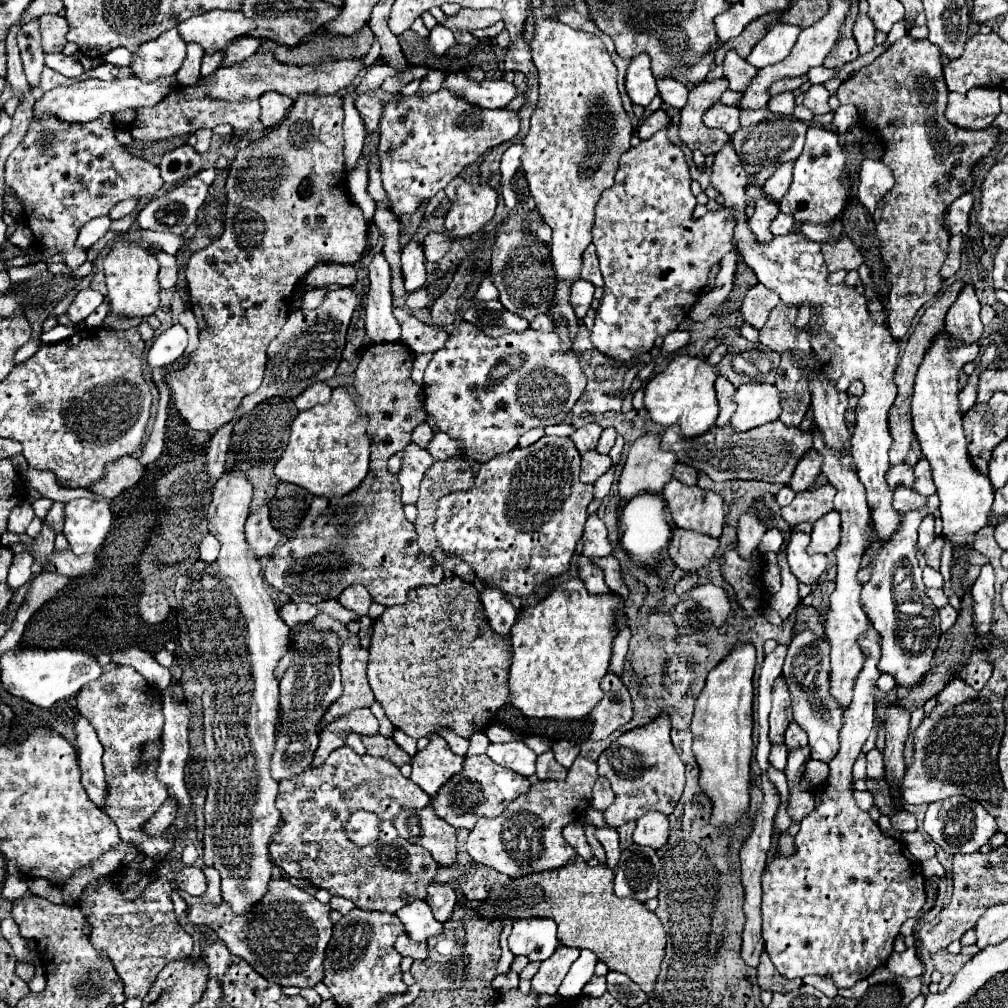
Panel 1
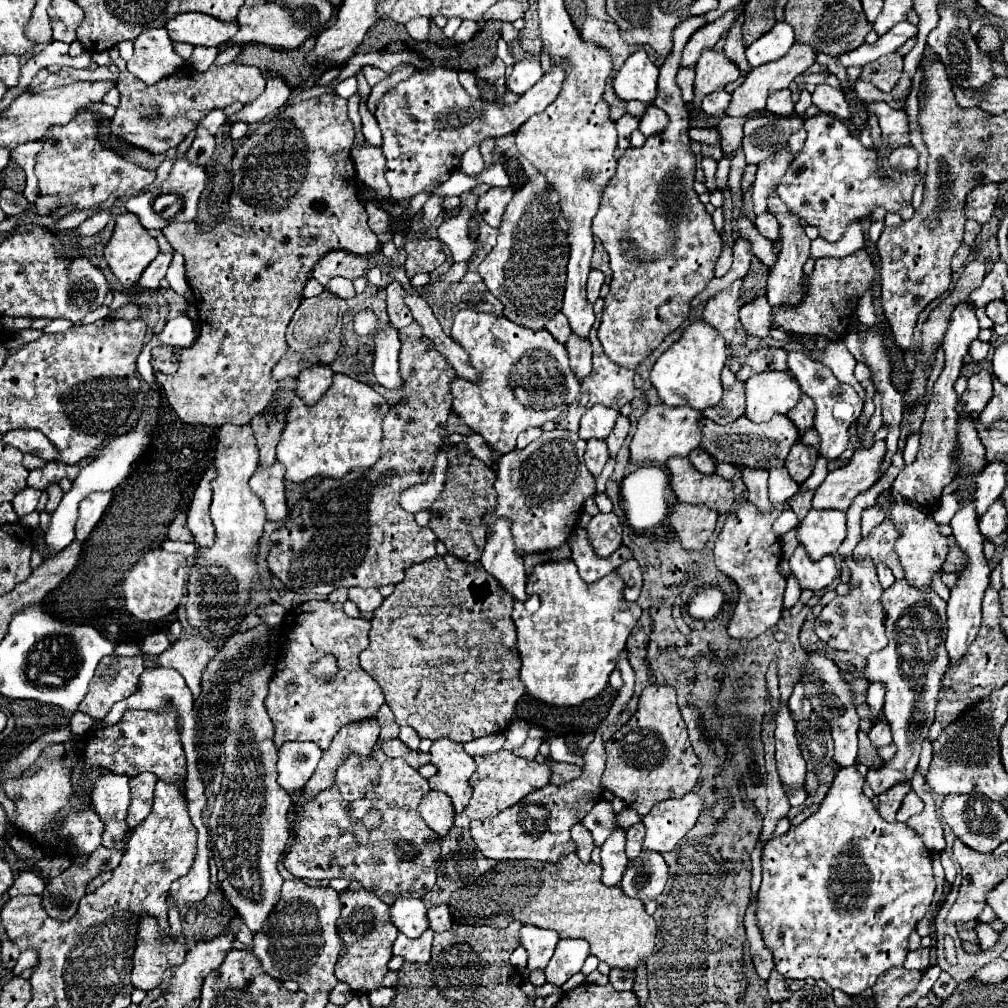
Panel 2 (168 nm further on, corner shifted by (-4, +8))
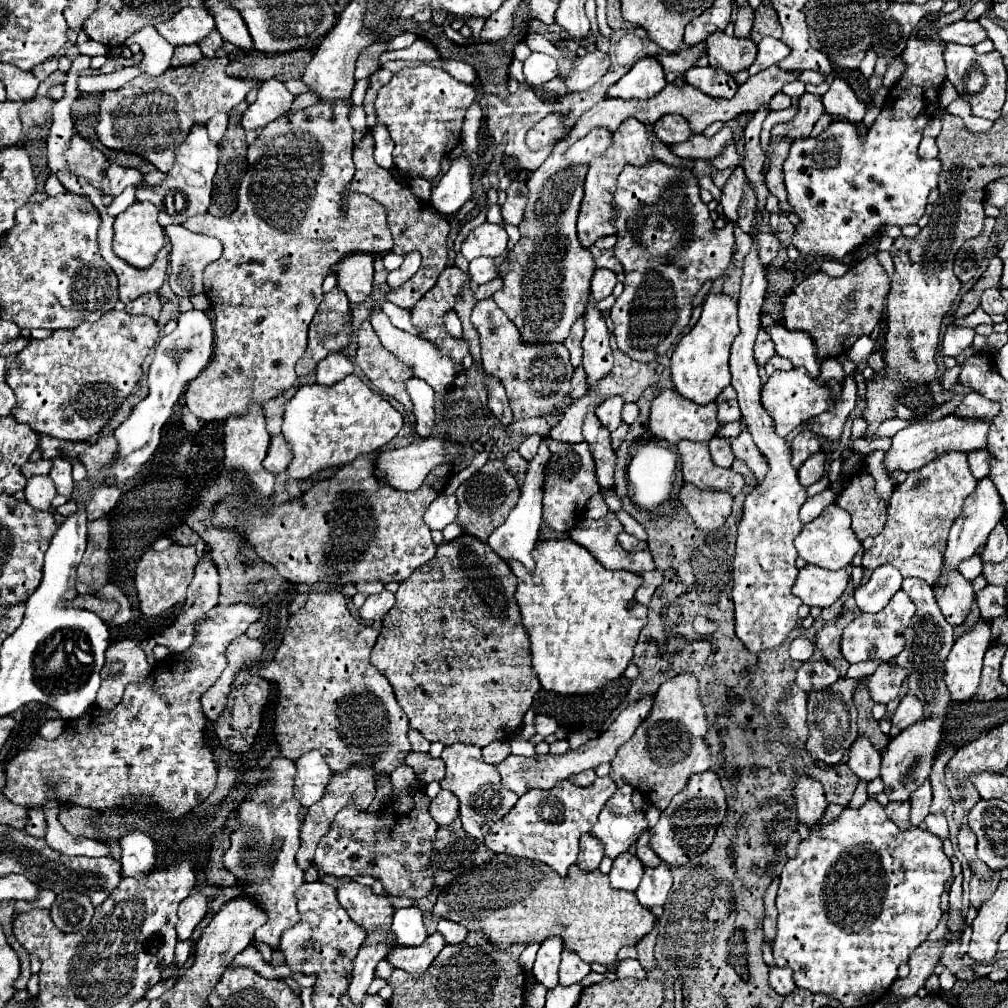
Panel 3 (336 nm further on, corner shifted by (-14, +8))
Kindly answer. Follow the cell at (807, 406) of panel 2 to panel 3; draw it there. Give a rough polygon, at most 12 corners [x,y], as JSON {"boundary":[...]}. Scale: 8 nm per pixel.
{"boundary":[[804,426],[792,442],[792,466],[820,452],[820,436]]}

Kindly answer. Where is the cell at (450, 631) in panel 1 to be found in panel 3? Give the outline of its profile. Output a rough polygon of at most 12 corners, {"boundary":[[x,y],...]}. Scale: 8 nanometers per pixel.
{"boundary":[[504,560],[400,582],[370,660],[428,742],[520,732],[540,682]]}

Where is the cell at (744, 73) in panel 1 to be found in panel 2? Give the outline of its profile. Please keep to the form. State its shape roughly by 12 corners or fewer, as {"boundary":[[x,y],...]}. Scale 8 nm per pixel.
{"boundary":[[740,12],[726,34],[724,52],[740,68],[748,72],[746,46],[742,44]]}

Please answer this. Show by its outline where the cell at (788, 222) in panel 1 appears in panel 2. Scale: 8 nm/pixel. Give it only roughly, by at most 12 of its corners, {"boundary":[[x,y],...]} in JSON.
{"boundary":[[764,212],[756,216],[756,228],[768,240],[778,240],[778,220]]}

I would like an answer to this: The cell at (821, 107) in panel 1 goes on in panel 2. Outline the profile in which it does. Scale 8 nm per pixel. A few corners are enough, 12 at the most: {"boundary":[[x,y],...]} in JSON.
{"boundary":[[820,84],[814,106],[840,120],[850,116],[840,88]]}

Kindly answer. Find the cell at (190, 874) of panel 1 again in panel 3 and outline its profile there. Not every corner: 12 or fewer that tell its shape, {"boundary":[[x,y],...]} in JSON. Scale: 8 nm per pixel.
{"boundary":[[194,888],[180,902],[178,940],[188,940],[208,912],[210,896]]}

